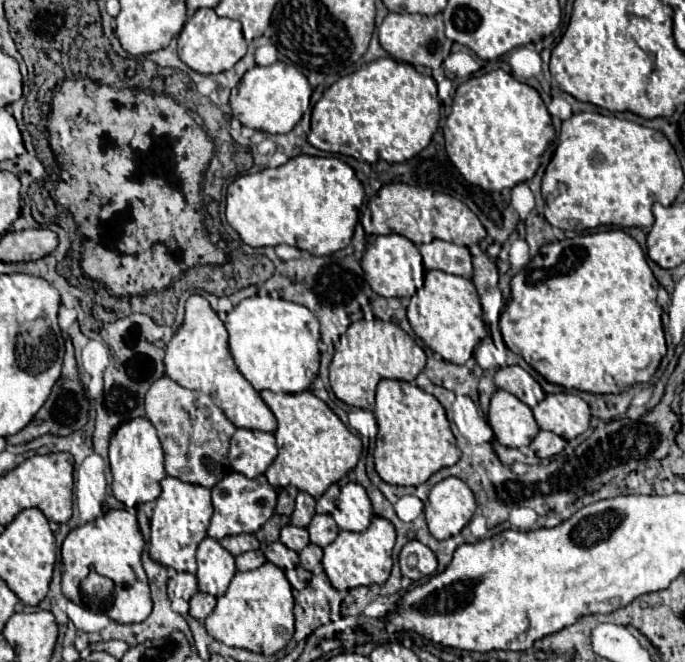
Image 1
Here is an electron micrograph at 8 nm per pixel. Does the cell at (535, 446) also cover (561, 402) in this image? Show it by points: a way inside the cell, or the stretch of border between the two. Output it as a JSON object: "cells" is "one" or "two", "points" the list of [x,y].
{"cells":"two","points":[[541,430],[552,432],[554,433],[554,435],[562,437],[562,439],[565,439],[567,442]]}

